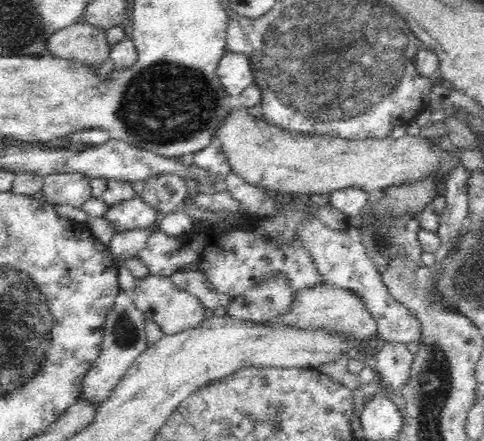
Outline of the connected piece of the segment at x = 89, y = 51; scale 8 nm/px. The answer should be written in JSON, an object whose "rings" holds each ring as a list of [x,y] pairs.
{"rings":[[[82,21],[50,36],[46,53],[56,57],[72,58],[99,68],[104,60],[111,56],[111,45],[106,39],[106,31]]]}

